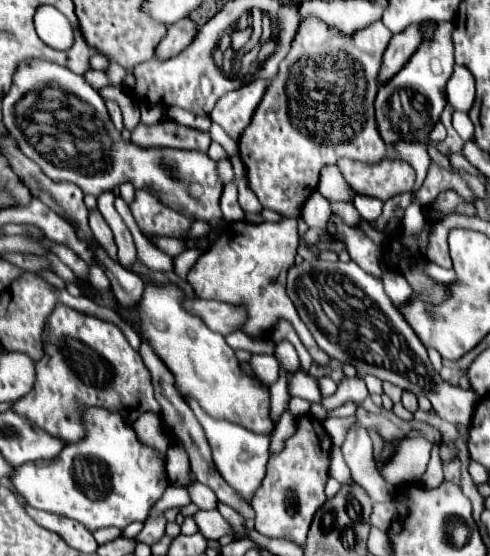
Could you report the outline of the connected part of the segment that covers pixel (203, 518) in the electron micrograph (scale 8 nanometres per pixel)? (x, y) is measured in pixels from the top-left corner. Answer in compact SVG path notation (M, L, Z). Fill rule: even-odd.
M215 509L213 511L197 511L195 513L195 521L199 525L199 531L207 539L221 539L225 535L233 535L235 537L235 529L231 527L231 523Z

